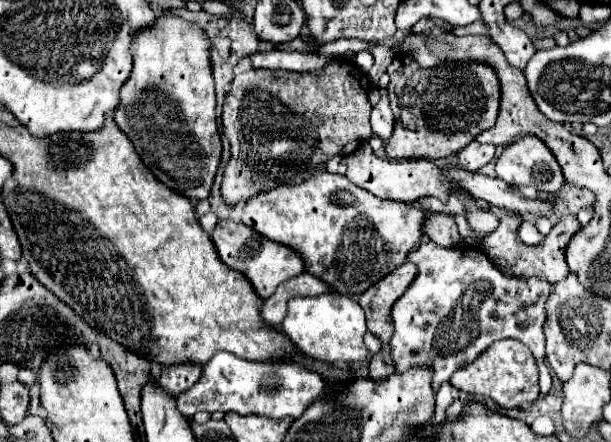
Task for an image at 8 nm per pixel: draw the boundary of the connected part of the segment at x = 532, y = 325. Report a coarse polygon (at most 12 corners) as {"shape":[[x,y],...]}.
{"shape":[[423,240],[391,310],[397,372],[433,390],[493,342],[541,364],[551,284]]}

